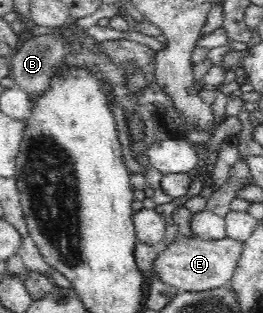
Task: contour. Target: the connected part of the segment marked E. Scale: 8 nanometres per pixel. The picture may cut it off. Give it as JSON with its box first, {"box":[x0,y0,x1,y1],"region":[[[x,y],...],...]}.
{"box":[150,234,243,294],"region":[[[178,234],[173,243],[166,246],[164,251],[160,251],[150,276],[158,274],[162,282],[182,292],[200,294],[222,288],[231,281],[243,247],[243,241],[228,236],[212,241],[202,239],[195,234],[192,237]]]}

